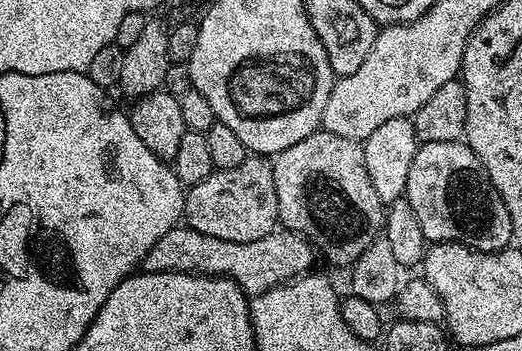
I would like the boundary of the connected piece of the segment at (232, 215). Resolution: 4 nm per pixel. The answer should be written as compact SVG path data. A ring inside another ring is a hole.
M247 156L234 168L214 169L208 180L186 190L185 225L219 240L251 242L268 236L279 225L274 167L265 157Z

